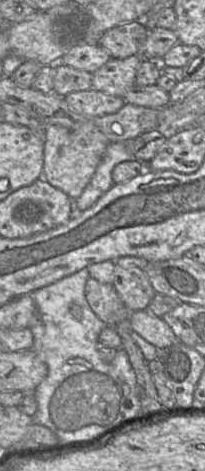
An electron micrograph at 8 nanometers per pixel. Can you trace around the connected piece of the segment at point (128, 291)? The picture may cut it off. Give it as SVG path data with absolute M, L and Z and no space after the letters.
M115 264L112 285L130 312L146 310L156 294L150 283L148 275L139 267L125 268Z

